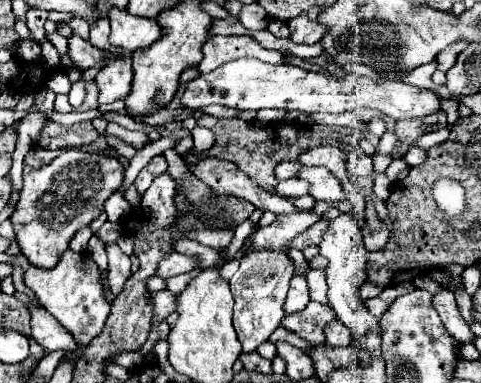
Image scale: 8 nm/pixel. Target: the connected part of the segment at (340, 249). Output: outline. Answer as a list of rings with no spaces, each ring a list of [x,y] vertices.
[[[352,211],[342,213],[340,217],[336,217],[334,221],[330,221],[330,227],[320,243],[320,255],[328,259],[328,267],[326,267],[326,281],[328,281],[328,303],[334,307],[338,319],[350,329],[352,337],[358,343],[364,343],[366,337],[370,333],[376,333],[380,337],[380,325],[378,325],[378,317],[374,317],[364,301],[358,295],[358,289],[364,285],[366,281],[366,249],[364,249],[364,241],[362,241],[362,233],[354,221]]]

